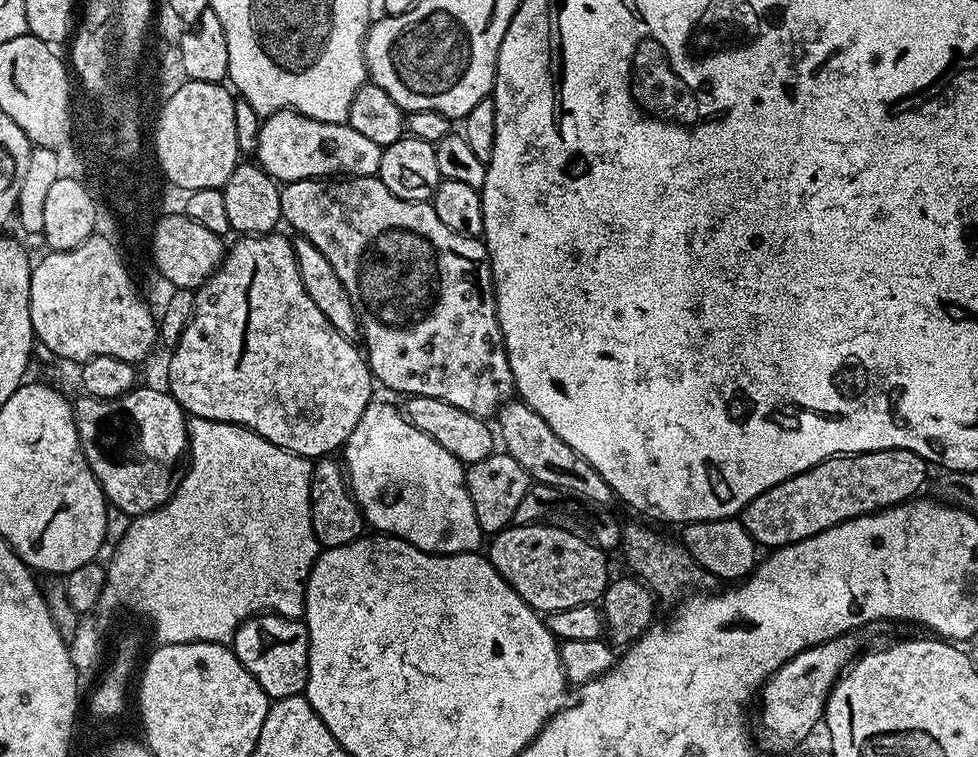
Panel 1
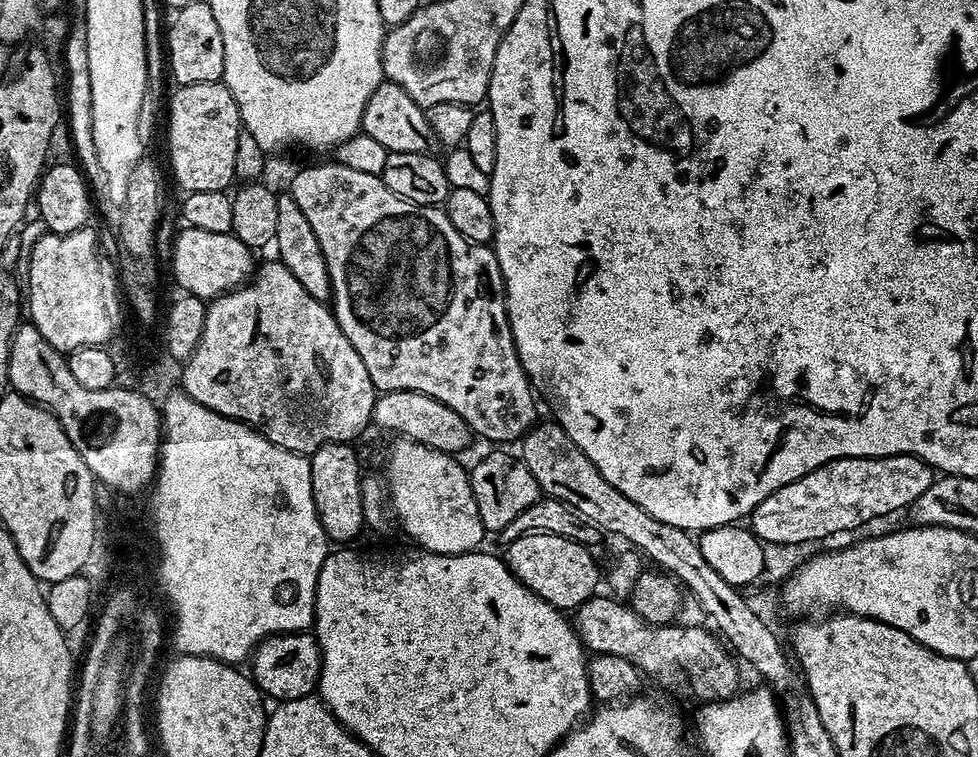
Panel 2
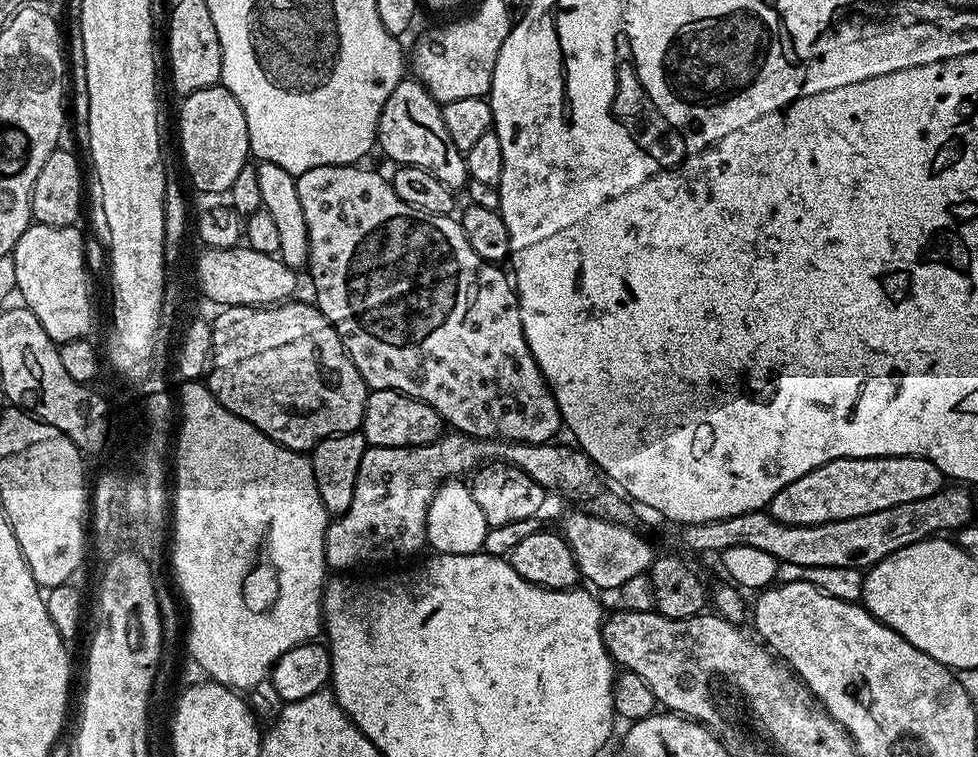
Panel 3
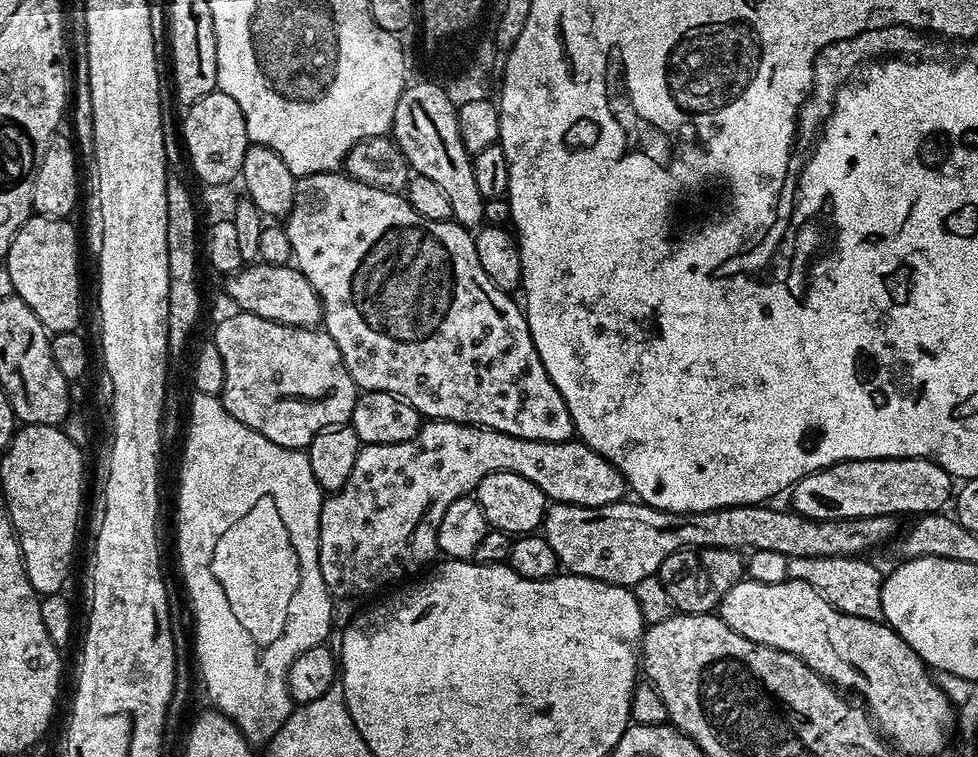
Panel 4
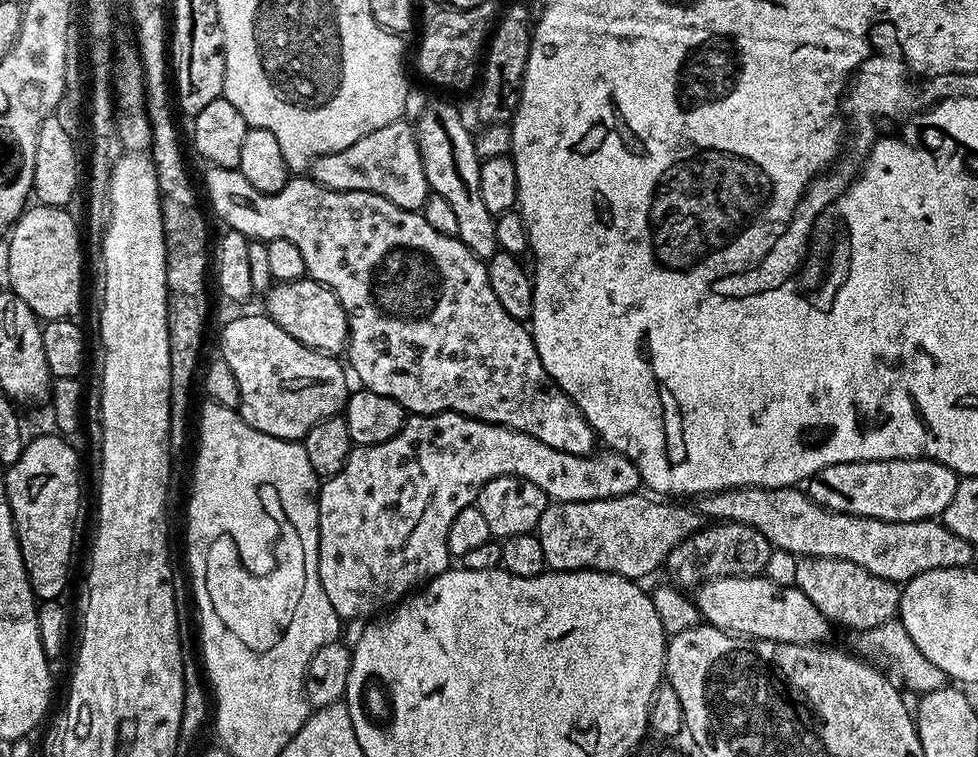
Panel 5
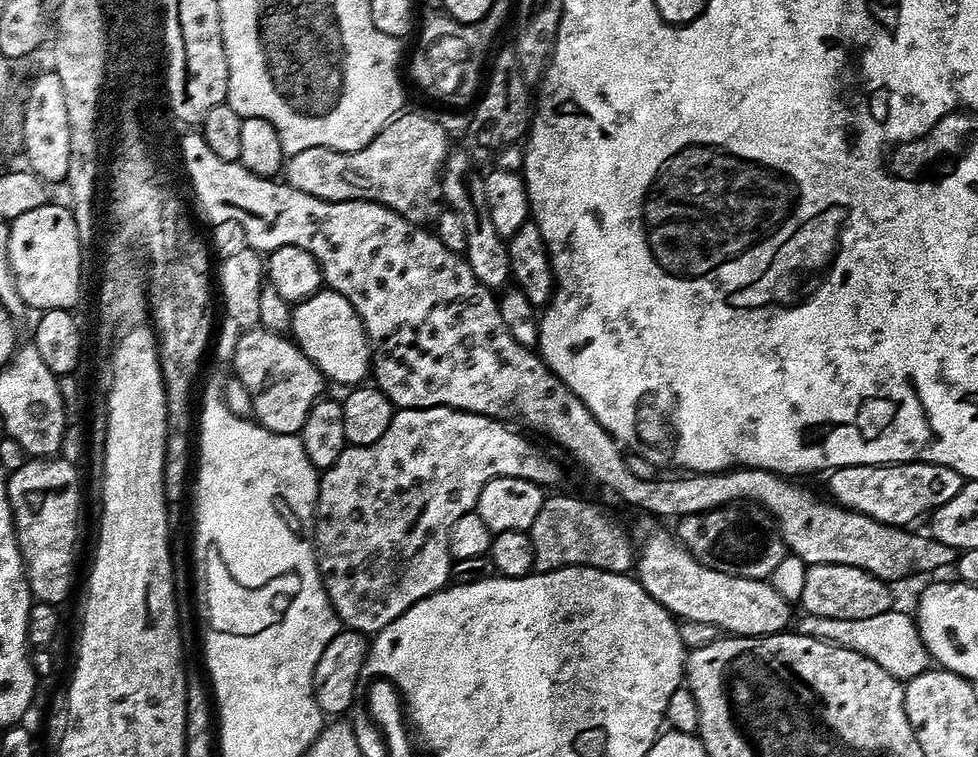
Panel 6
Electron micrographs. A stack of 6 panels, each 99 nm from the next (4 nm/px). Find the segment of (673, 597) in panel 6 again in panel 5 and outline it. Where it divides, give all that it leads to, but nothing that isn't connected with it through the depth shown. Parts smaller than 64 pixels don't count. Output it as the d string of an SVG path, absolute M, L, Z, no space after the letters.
M727 576L704 581L695 589L694 599L707 623L737 636L773 640L787 644L820 644L828 636L830 621L795 586L787 588L770 582L767 576Z

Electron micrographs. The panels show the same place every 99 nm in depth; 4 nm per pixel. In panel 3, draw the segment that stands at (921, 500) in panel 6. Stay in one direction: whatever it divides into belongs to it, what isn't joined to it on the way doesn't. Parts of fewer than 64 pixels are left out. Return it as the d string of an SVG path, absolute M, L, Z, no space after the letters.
M847 456L841 460L831 460L810 474L802 474L794 482L787 484L768 504L769 516L790 526L810 526L822 522L838 522L842 518L858 518L862 514L874 514L874 510L886 510L886 506L898 506L902 502L914 502L918 498L930 498L930 494L945 487L946 477L934 466L934 462L920 456Z

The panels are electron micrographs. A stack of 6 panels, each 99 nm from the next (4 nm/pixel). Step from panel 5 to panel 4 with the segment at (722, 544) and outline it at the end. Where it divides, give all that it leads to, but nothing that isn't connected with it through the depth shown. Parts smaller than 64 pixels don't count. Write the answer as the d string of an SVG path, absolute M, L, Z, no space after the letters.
M679 548L662 562L658 573L677 613L693 616L719 609L722 598L746 576L746 560L735 548Z

